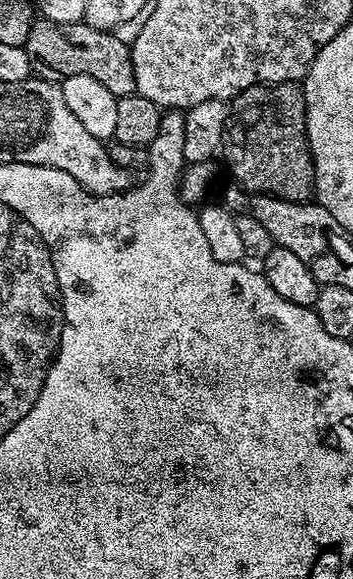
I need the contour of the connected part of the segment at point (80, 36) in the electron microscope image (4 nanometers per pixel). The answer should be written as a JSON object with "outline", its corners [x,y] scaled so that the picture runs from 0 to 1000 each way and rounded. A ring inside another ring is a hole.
{"outline":[[[125,31],[96,33],[93,50],[76,66],[68,85],[82,93],[85,105],[119,111],[127,117],[142,117],[150,124],[164,124],[164,133],[181,135],[201,128],[258,128],[258,135],[280,135],[314,162],[334,166],[371,166],[388,157],[382,149],[382,121],[377,119],[377,92],[368,78],[337,73],[337,66],[320,55],[269,52],[261,45],[238,38],[215,41],[170,41],[153,35]]]}

